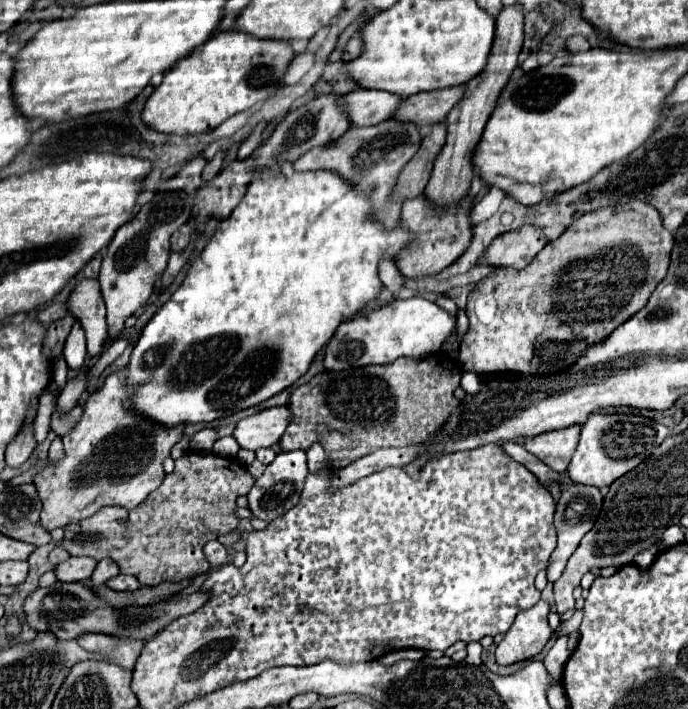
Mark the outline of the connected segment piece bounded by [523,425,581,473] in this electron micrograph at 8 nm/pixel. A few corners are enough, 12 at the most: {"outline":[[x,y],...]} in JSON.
{"outline":[[581,425],[523,439],[523,447],[563,473]]}

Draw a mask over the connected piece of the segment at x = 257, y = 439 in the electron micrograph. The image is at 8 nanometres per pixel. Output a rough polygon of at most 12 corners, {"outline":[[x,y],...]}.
{"outline":[[287,407],[241,419],[233,431],[241,449],[275,445],[291,421]]}

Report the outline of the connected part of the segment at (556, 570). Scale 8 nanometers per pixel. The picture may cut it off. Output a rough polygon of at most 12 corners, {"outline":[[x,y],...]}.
{"outline":[[567,485],[555,511],[557,547],[547,579],[557,581],[595,525],[597,487]]}

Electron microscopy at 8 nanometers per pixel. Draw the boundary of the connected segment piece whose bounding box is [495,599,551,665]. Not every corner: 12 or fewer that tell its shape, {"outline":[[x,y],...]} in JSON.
{"outline":[[543,599],[515,617],[495,649],[511,665],[539,655],[551,637]]}

